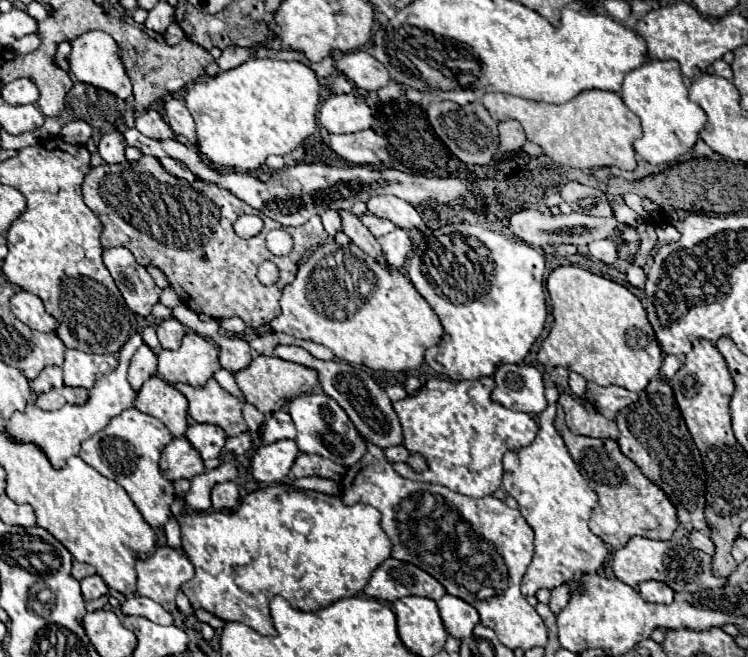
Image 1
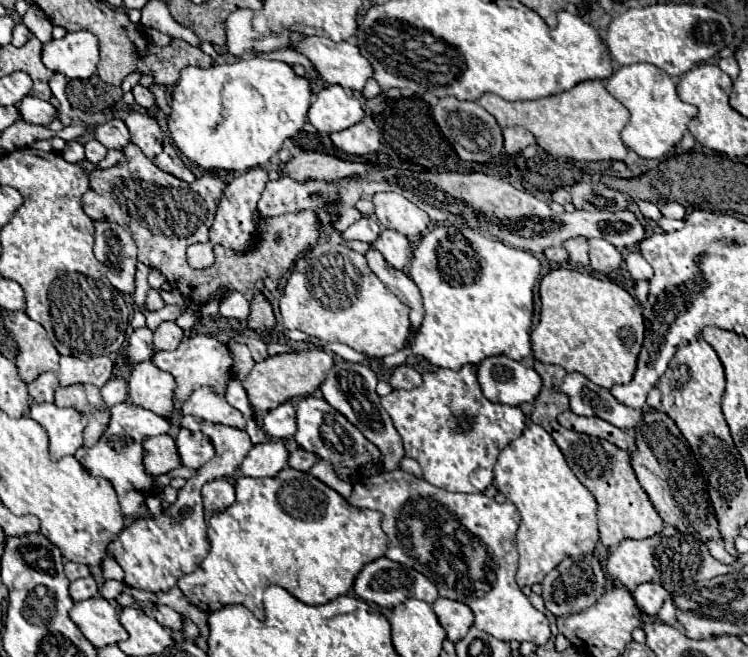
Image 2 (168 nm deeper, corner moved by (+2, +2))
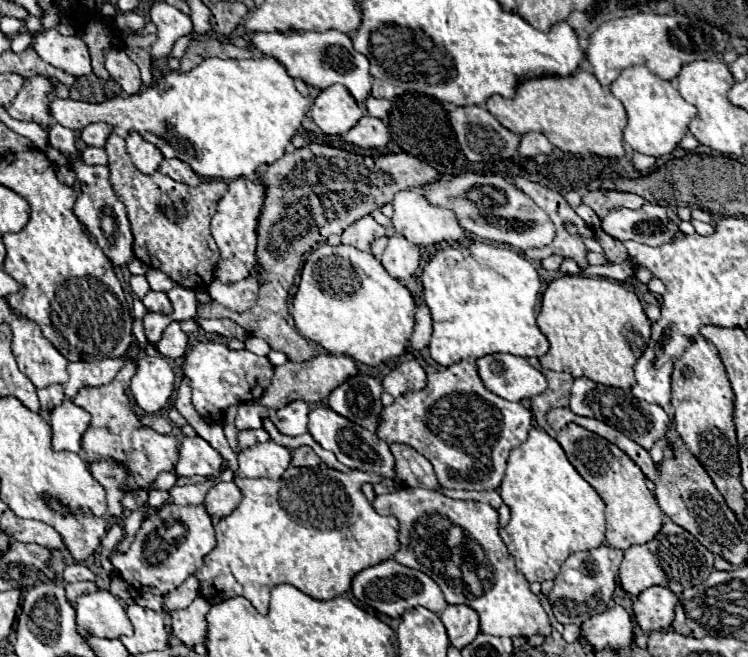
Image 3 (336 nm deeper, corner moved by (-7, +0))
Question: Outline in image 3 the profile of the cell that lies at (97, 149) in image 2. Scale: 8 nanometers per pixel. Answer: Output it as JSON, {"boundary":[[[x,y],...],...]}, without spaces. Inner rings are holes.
{"boundary":[[[88,146],[88,148],[82,152],[82,160],[84,160],[86,164],[106,164],[106,162],[108,162],[108,156],[106,156],[106,150],[104,150],[104,148]]]}

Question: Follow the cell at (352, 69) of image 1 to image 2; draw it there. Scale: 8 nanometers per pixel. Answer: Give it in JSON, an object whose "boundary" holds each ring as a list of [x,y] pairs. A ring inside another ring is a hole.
{"boundary":[[[291,34],[289,38],[293,42],[293,50],[297,50],[299,54],[307,56],[309,62],[313,64],[317,76],[327,82],[327,84],[339,84],[343,88],[361,92],[365,82],[373,76],[373,68],[371,64],[359,54],[359,48],[349,44],[349,42],[333,42],[329,38],[321,38],[321,36],[303,36],[303,34]]]}

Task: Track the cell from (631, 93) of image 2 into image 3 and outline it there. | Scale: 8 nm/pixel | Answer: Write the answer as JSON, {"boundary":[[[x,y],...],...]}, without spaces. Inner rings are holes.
{"boundary":[[[646,66],[626,68],[612,82],[610,90],[628,112],[628,126],[624,130],[624,140],[640,154],[648,154],[654,158],[670,154],[688,132],[690,120],[696,116],[696,106],[688,104],[672,82],[658,78]]]}

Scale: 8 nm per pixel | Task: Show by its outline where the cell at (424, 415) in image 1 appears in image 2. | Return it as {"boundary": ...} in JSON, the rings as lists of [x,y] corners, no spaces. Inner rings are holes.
{"boundary":[[[473,364],[463,366],[461,370],[439,368],[435,372],[423,374],[423,384],[413,390],[393,390],[381,398],[385,412],[391,416],[395,430],[403,438],[405,454],[415,458],[423,468],[423,476],[429,484],[443,488],[447,492],[483,492],[493,482],[493,466],[499,452],[525,428],[525,414],[515,406],[495,404],[481,394],[477,382],[477,368]]]}

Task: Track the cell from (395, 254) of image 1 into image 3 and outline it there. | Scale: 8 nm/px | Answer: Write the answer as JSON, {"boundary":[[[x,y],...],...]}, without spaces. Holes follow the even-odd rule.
{"boundary":[[[394,234],[388,238],[388,246],[382,254],[382,266],[388,270],[390,276],[398,280],[406,280],[414,276],[420,264],[420,248],[408,242],[404,236]]]}

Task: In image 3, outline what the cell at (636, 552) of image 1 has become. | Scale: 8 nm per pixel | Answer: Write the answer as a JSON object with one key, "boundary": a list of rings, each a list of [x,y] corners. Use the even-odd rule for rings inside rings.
{"boundary":[[[664,522],[662,530],[654,540],[642,546],[630,546],[624,552],[624,560],[620,564],[620,584],[630,596],[638,596],[642,590],[650,586],[668,586],[676,596],[682,594],[684,588],[696,586],[708,578],[714,570],[714,554],[704,548],[690,532],[676,526],[674,522]]]}

